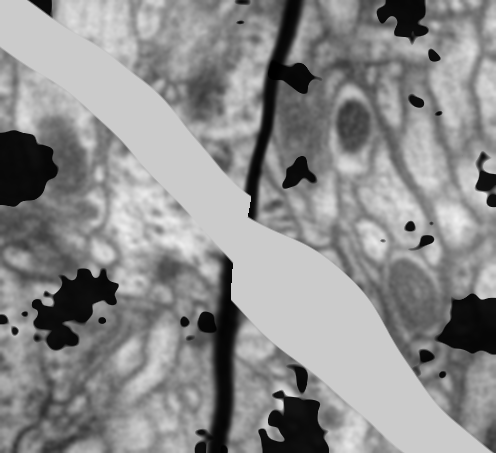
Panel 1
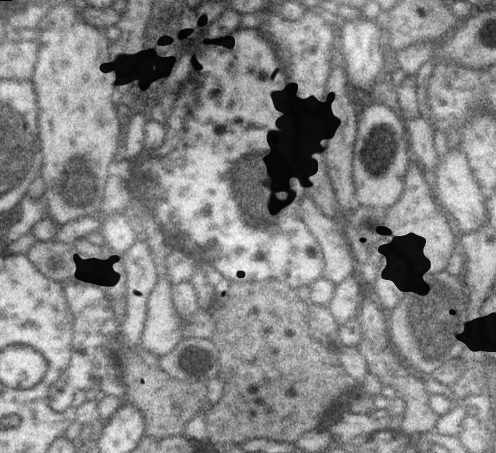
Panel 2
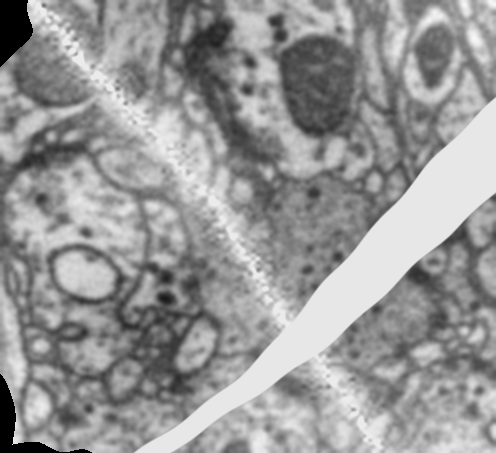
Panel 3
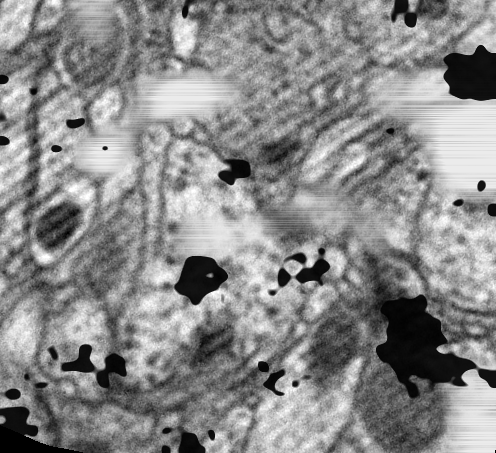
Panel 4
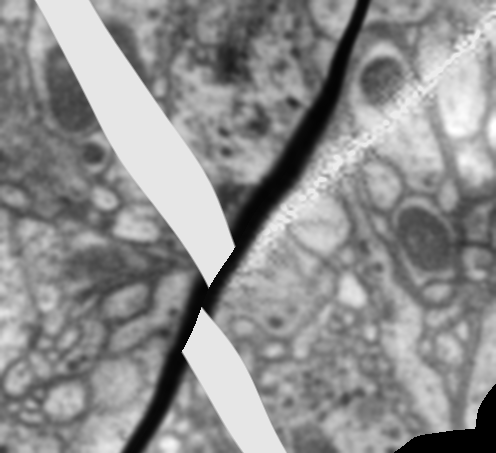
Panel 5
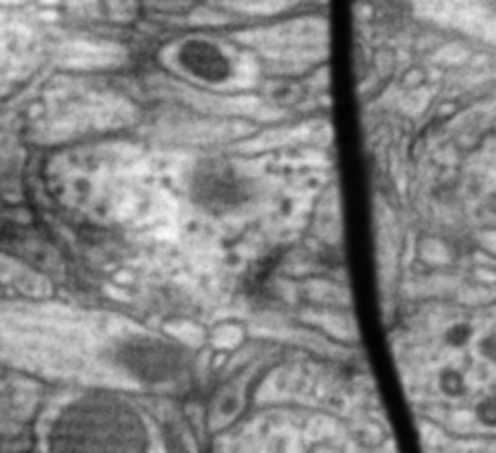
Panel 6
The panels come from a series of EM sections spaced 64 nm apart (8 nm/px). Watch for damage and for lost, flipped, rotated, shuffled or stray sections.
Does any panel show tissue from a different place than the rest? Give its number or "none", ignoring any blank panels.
none

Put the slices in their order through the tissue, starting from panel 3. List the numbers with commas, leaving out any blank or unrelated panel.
3, 2, 6, 4, 1, 5

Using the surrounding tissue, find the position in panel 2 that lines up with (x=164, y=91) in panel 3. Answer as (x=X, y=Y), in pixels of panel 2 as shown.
(x=110, y=201)

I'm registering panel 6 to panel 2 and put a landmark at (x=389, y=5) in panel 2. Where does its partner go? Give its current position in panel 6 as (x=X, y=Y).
(x=62, y=16)

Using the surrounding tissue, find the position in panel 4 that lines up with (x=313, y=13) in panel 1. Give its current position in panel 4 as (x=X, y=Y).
(x=48, y=340)

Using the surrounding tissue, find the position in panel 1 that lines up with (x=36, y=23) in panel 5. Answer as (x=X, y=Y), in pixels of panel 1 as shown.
(x=20, y=97)

